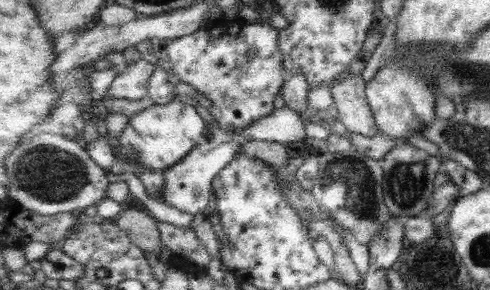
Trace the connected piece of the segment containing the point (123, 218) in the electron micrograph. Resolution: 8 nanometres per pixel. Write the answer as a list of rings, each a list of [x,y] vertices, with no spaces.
[[[125,208],[113,222],[128,232],[131,240],[145,252],[162,253],[166,246],[158,228],[159,221],[150,216],[150,213]]]

